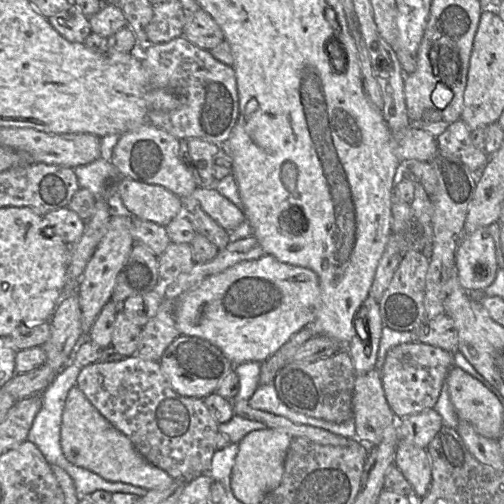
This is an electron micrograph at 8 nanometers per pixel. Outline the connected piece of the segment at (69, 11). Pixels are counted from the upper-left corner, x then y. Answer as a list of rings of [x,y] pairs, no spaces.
[[[74,3],[48,18],[53,28],[69,42],[84,43],[92,33],[89,18]]]

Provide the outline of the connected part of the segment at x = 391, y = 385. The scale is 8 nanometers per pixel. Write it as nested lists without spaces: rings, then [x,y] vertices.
[[[411,342],[391,348],[381,371],[386,400],[398,420],[435,406],[443,383],[454,366],[454,355],[436,346]]]

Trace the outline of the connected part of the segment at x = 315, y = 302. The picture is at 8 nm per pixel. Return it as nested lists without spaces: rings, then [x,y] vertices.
[[[264,255],[256,260],[246,260],[235,264],[226,270],[205,278],[201,283],[184,293],[176,301],[175,323],[180,335],[194,336],[205,339],[218,347],[227,359],[234,365],[256,361],[262,363],[274,354],[282,345],[290,340],[297,332],[312,323],[321,307],[321,288],[318,275],[311,269],[280,262],[271,255]]]

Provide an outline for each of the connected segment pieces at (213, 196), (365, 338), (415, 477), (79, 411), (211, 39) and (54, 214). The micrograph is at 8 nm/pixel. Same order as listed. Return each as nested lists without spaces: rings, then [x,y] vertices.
[[[197,187],[191,196],[179,198],[183,212],[203,210],[226,231],[231,231],[246,221],[244,212],[216,189]]]
[[[368,296],[354,319],[354,335],[347,348],[356,376],[375,368],[384,324],[377,300]]]
[[[399,440],[394,464],[411,484],[414,497],[423,498],[432,480],[431,462],[427,450]]]
[[[77,385],[69,390],[66,398],[60,444],[68,461],[111,482],[123,482],[149,491],[166,489],[174,481],[165,471],[145,460],[131,441],[97,411]]]
[[[202,8],[196,11],[187,22],[182,36],[198,47],[209,51],[225,40],[218,23]]]
[[[64,207],[43,215],[43,227],[45,236],[60,236],[70,245],[77,242],[83,235],[86,221],[68,207]]]

